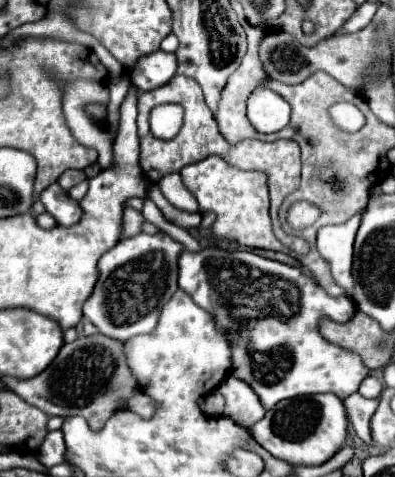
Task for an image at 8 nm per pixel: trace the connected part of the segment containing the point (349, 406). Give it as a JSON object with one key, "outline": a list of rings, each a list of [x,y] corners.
{"outline":[[[353,393],[345,399],[345,409],[355,433],[367,443],[373,445],[373,437],[369,435],[369,419],[373,417],[379,401],[377,399],[363,399],[359,393]]]}

